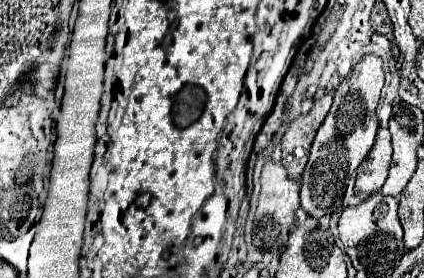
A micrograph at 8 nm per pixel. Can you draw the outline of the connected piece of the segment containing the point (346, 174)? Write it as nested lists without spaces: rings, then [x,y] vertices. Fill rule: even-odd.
[[[366,56],[352,68],[346,82],[340,84],[340,88],[336,90],[334,104],[324,124],[316,132],[316,140],[312,142],[310,148],[310,158],[302,174],[300,208],[308,216],[318,220],[328,212],[328,208],[334,208],[336,198],[344,194],[352,174],[356,174],[356,168],[372,148],[378,130],[376,104],[382,86],[384,86],[382,60],[378,56]]]

